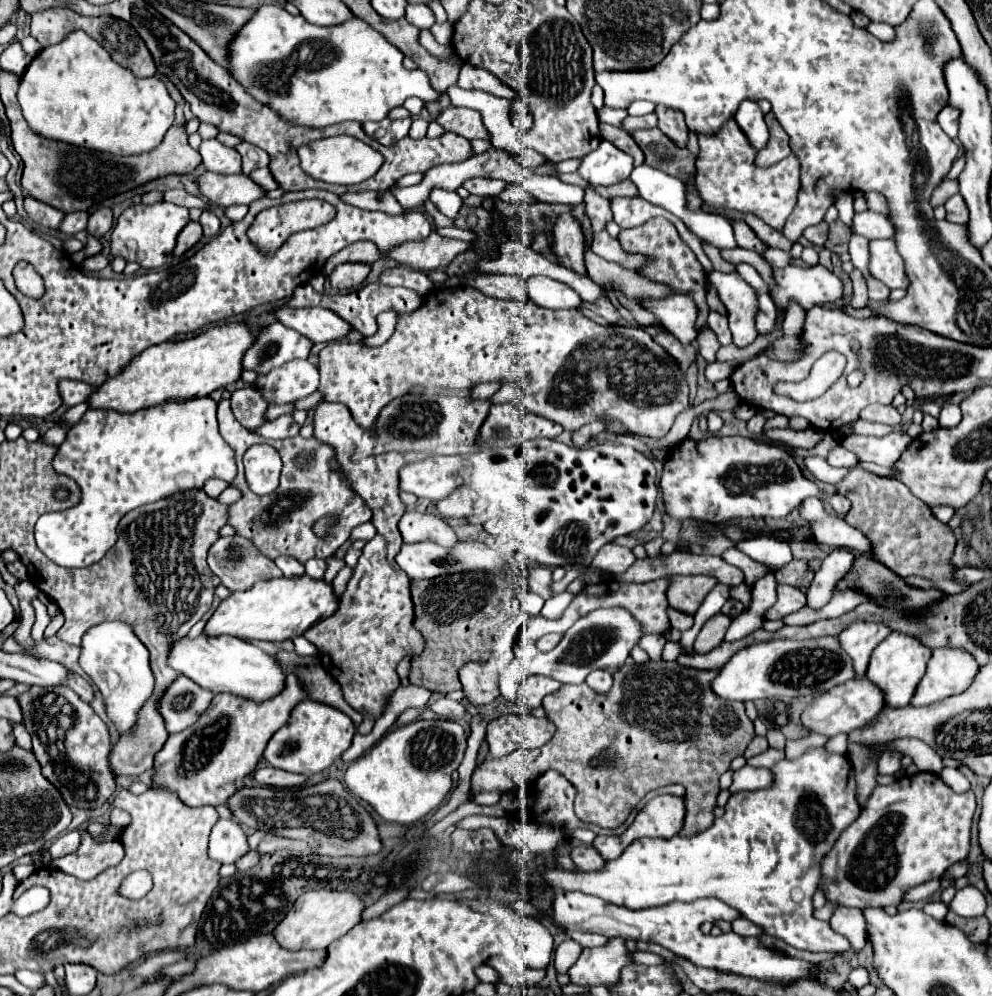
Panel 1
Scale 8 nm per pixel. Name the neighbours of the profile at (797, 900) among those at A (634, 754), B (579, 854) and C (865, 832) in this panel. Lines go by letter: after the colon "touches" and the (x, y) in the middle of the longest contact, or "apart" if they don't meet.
A: touches (699, 832)
B: touches (590, 870)
C: touches (833, 844)

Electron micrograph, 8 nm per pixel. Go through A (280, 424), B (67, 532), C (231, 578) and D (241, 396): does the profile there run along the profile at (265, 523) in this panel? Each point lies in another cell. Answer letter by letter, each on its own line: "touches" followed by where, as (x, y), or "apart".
A: touches (273, 439)
B: touches (226, 442)
C: touches (256, 546)
D: touches (237, 419)

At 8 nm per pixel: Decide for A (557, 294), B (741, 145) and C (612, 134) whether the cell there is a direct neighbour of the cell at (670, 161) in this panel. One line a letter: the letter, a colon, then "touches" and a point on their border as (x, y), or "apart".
A: apart
B: touches (696, 170)
C: touches (639, 147)

